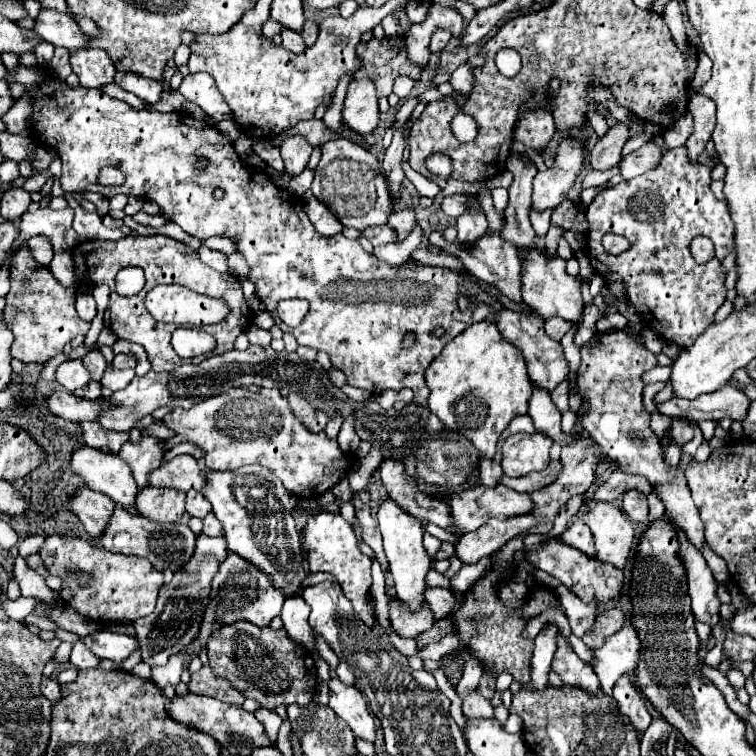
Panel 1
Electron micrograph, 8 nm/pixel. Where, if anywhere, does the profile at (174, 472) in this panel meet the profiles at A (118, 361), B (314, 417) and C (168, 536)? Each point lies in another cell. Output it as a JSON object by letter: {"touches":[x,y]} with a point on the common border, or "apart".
{"A":"apart","B":"apart","C":"apart"}

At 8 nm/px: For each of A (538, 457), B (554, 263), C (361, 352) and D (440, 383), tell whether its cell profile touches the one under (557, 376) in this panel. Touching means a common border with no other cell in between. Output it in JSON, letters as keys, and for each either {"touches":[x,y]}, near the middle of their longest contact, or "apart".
{"A":"apart","B":{"touches":[539,316]},"C":{"touches":[494,311]},"D":{"touches":[514,346]}}

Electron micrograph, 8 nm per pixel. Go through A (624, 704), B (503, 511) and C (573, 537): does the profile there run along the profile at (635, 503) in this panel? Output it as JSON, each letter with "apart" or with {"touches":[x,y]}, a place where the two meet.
{"A":"apart","B":"apart","C":"apart"}

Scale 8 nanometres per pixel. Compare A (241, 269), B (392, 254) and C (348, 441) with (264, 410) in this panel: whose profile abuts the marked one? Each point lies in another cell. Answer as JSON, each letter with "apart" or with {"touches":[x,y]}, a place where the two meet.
{"A":"apart","B":"apart","C":{"touches":[340,448]}}

